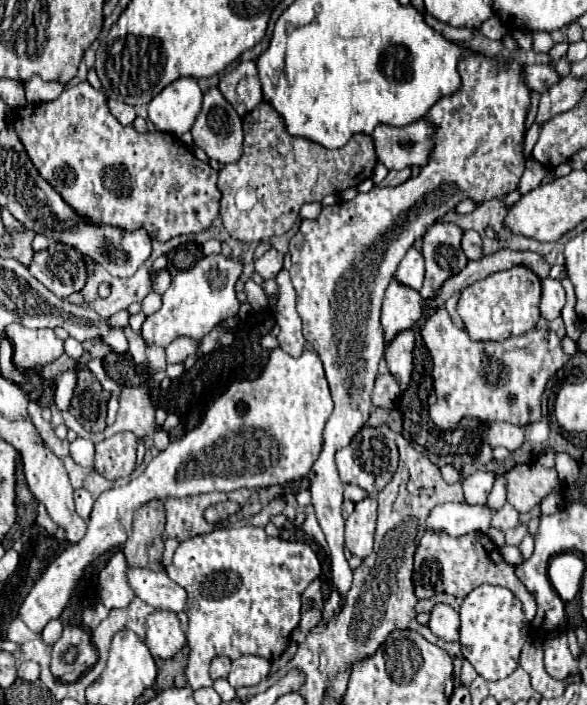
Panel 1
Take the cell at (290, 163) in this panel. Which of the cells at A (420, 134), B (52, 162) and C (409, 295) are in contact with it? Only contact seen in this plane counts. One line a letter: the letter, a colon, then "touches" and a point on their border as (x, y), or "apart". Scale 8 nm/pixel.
A: touches (374, 147)
B: touches (220, 193)
C: apart

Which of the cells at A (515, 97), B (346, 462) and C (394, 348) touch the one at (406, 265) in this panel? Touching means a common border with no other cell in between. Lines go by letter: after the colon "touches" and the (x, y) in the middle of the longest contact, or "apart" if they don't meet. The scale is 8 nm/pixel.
A: touches (400, 261)
B: apart
C: apart

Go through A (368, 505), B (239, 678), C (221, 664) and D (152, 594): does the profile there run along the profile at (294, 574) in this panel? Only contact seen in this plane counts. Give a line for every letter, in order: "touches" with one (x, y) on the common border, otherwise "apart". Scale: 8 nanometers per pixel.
A: apart
B: touches (252, 655)
C: touches (212, 660)
D: touches (181, 586)

